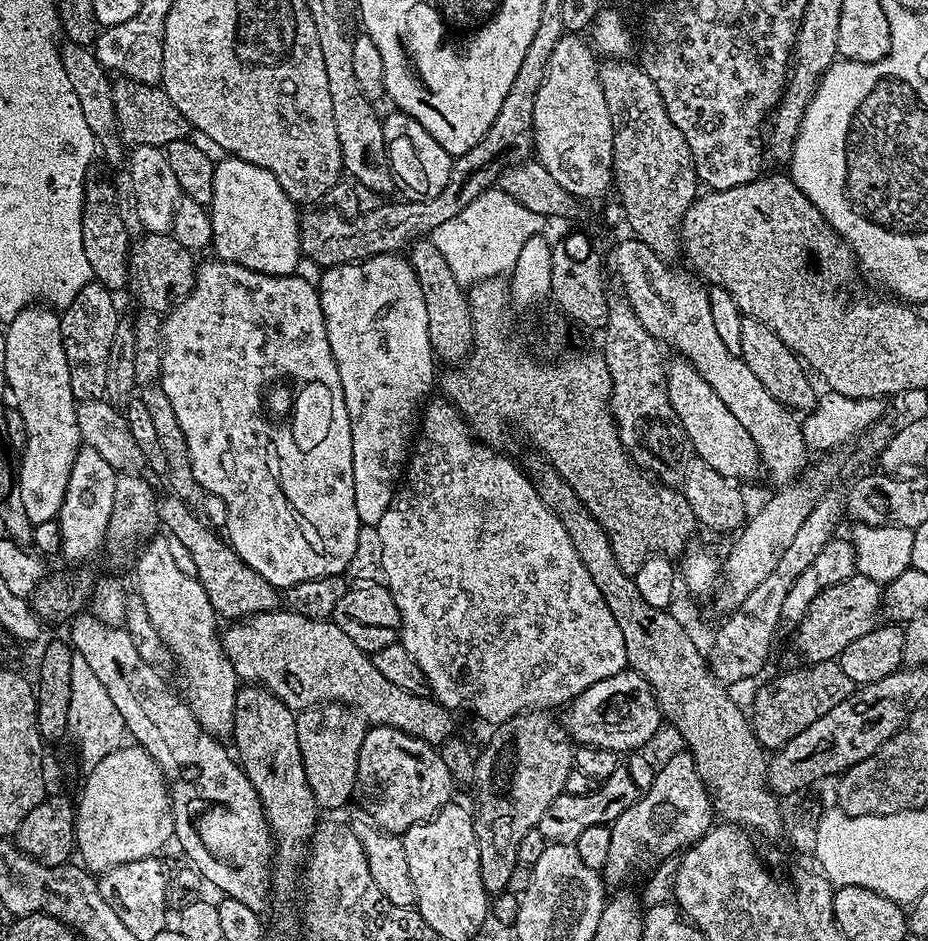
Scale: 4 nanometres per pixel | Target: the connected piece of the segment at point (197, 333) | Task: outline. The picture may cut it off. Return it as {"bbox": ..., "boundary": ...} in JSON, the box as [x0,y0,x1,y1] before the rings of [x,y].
{"bbox":[158,258,361,590],"boundary":[[[219,258],[211,259],[206,261],[205,264],[203,261],[197,267],[196,281],[191,294],[171,309],[162,320],[164,353],[162,354],[158,387],[164,391],[166,398],[170,398],[170,406],[174,406],[174,415],[178,418],[178,426],[182,426],[182,434],[186,434],[186,446],[190,450],[190,462],[194,466],[194,478],[198,478],[198,482],[207,495],[217,496],[222,498],[222,502],[226,502],[226,510],[228,511],[226,539],[228,543],[240,555],[242,562],[246,562],[246,566],[250,566],[255,572],[262,574],[262,578],[266,578],[266,582],[270,582],[270,586],[274,586],[277,590],[287,590],[298,586],[298,582],[310,582],[310,578],[326,578],[327,576],[339,576],[347,573],[350,558],[354,558],[354,546],[358,546],[358,530],[361,522],[358,518],[358,506],[354,506],[354,462],[352,461],[352,439],[350,438],[350,414],[346,414],[346,398],[342,390],[342,382],[338,378],[338,366],[334,362],[334,354],[330,350],[330,338],[326,334],[326,322],[322,314],[318,288],[295,274],[291,276],[270,276],[250,270],[241,264],[226,262]]]}

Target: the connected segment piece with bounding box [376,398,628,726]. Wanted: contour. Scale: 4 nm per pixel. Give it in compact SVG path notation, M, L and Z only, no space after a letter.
M433 399L423 409L406 475L397 487L396 497L390 502L386 514L382 514L382 522L376 524L378 535L382 538L383 583L397 603L400 615L399 643L410 650L410 658L422 666L422 674L426 674L434 699L449 710L469 708L482 719L489 720L489 725L495 726L520 712L548 706L544 704L567 705L578 694L582 694L582 690L594 686L594 682L602 682L602 678L610 678L625 671L628 668L626 642L622 642L622 630L618 630L618 622L614 622L614 614L610 614L606 598L602 598L598 586L594 586L594 578L590 578L586 566L582 566L582 558L578 558L578 550L574 550L574 542L570 542L566 526L562 526L559 518L542 502L525 469L499 456L494 449L487 448L484 445L487 443L477 439L459 410L447 399L439 399Z

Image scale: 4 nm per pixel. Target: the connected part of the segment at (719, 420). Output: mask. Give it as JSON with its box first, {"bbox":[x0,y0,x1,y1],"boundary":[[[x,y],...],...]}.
{"bbox":[666,358,761,482],"boundary":[[[683,358],[669,359],[666,364],[666,386],[670,406],[674,406],[676,417],[680,419],[680,425],[684,431],[687,443],[696,451],[695,459],[699,463],[710,466],[710,470],[718,470],[727,480],[741,482],[740,480],[752,480],[756,475],[761,475],[760,451],[754,446],[754,438],[746,434],[742,422],[726,410],[722,398],[706,386],[696,370],[690,366],[690,362]]]}

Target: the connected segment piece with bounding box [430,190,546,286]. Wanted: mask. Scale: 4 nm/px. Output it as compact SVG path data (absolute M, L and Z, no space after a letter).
M503 190L483 191L460 214L434 229L430 239L442 258L454 270L456 281L465 286L480 284L484 280L494 280L511 273L522 246L531 236L537 235L546 224L545 217L526 210Z

